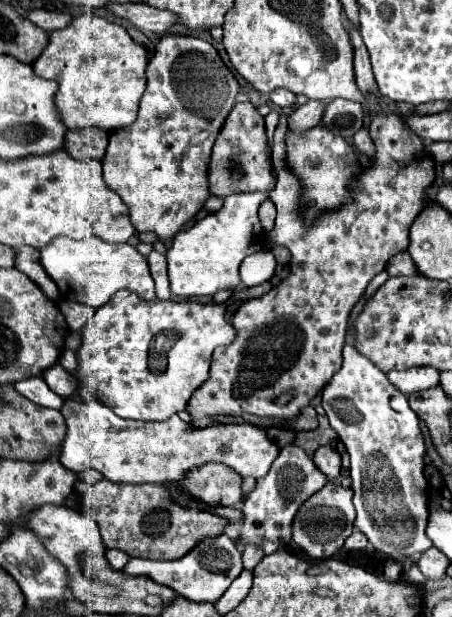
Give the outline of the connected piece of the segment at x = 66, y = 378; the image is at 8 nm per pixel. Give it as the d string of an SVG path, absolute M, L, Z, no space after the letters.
M54 364L50 370L46 370L44 372L44 380L46 380L48 388L52 392L56 392L64 400L68 400L76 392L76 388L78 388L76 378L72 374L68 374L60 364Z

